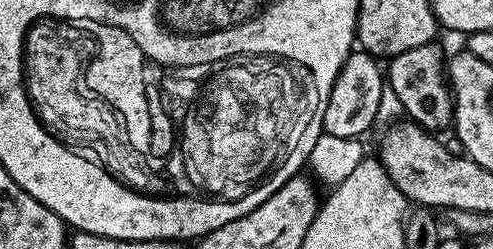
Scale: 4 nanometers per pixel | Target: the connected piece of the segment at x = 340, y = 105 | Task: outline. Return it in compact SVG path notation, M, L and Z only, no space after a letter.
M363 52L349 53L334 80L332 90L322 106L322 130L330 136L360 138L378 122L378 104L386 89L382 66L373 55Z

